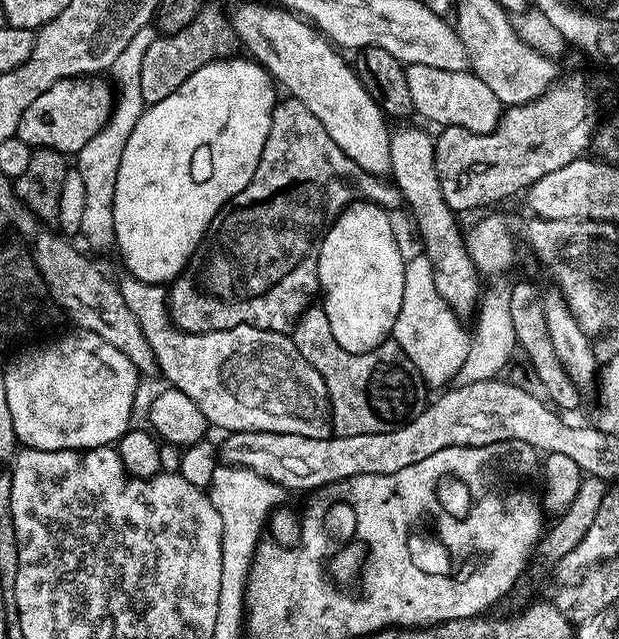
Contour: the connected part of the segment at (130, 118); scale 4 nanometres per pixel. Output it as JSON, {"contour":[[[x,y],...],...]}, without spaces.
{"contour":[[[147,29],[139,30],[130,40],[130,44],[118,56],[114,73],[115,98],[112,103],[112,113],[104,120],[104,125],[94,136],[90,136],[88,143],[81,148],[78,155],[78,169],[82,176],[82,184],[86,184],[86,208],[80,225],[83,237],[108,238],[112,233],[112,209],[114,208],[114,184],[118,184],[118,164],[122,164],[122,151],[126,148],[126,140],[130,140],[130,132],[134,132],[134,124],[146,109],[142,100],[142,87],[138,72],[142,72],[142,56],[146,52],[150,41]]]}

